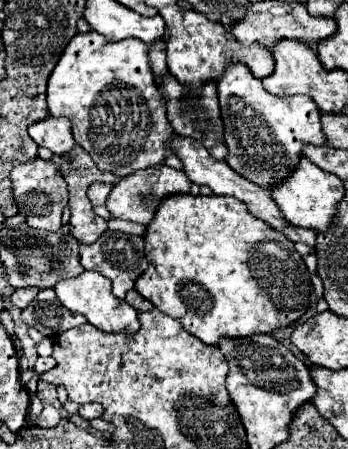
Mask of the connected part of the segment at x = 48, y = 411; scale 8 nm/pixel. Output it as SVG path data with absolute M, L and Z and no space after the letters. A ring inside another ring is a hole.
M44 405L40 417L38 417L38 425L40 427L56 427L60 421L60 413L52 407L52 405Z

